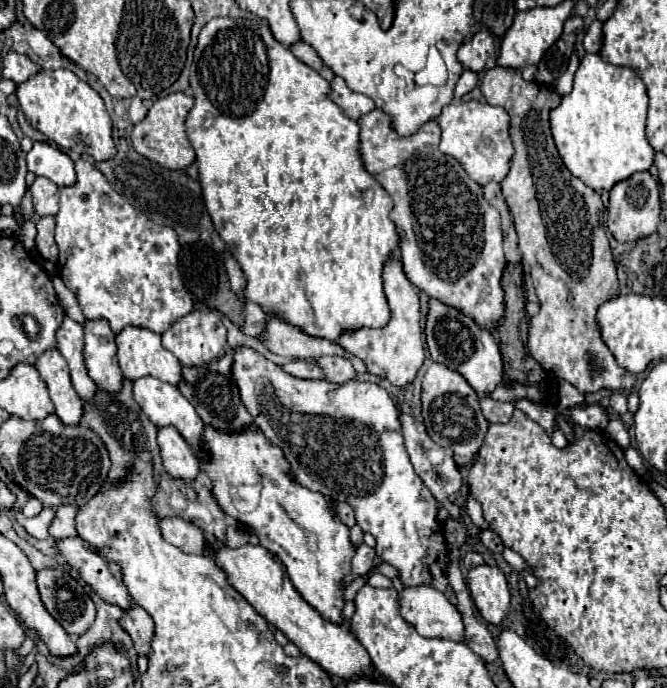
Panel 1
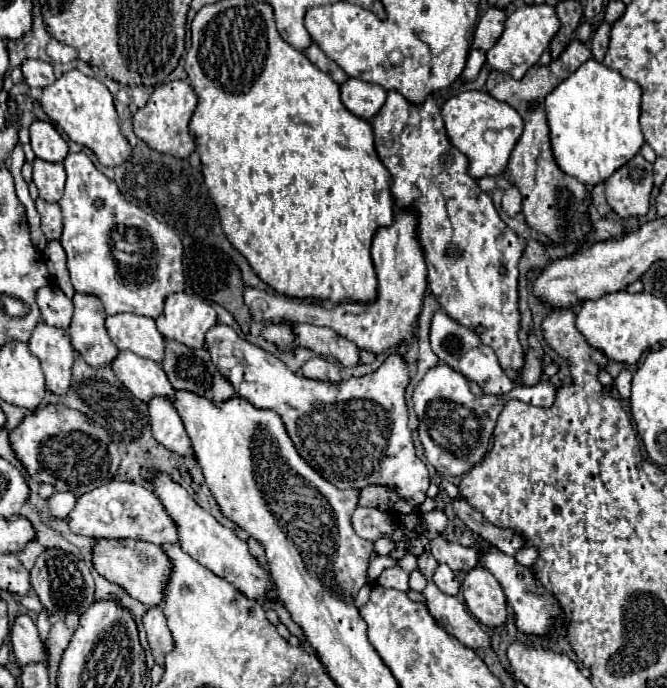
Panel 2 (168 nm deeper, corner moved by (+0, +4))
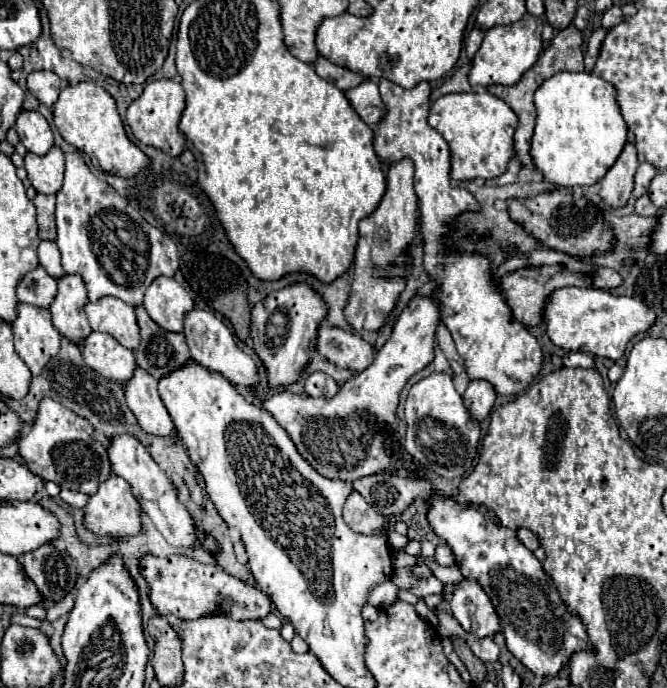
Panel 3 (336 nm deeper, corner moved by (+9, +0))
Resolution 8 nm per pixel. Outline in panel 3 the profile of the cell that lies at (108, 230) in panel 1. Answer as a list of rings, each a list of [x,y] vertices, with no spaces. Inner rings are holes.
[[[79,151],[65,153],[65,179],[57,193],[55,225],[55,243],[63,257],[63,269],[65,273],[79,273],[83,277],[91,301],[113,295],[137,307],[155,277],[173,277],[179,269],[179,251],[171,237],[149,225],[125,197],[97,179]]]

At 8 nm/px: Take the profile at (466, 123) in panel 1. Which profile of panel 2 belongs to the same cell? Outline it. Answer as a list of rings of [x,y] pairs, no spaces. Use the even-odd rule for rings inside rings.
[[[466,91],[450,97],[442,105],[442,117],[450,143],[470,159],[470,177],[482,179],[486,175],[502,175],[506,171],[510,153],[522,135],[520,115],[506,103],[496,101],[486,91]]]

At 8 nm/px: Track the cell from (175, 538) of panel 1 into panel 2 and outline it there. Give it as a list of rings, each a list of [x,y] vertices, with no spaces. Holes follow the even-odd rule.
[[[110,481],[82,497],[78,497],[78,503],[74,511],[66,517],[68,527],[76,535],[88,535],[88,537],[104,537],[104,539],[142,539],[150,543],[178,543],[178,527],[174,527],[174,519],[170,519],[170,513],[162,507],[160,499],[152,489],[148,489],[142,483],[128,483],[128,481]]]

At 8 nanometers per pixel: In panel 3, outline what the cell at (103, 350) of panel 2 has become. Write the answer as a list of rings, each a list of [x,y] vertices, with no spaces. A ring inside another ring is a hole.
[[[63,275],[57,279],[57,295],[49,311],[57,331],[73,343],[81,343],[91,333],[83,311],[85,303],[87,289],[81,275]]]

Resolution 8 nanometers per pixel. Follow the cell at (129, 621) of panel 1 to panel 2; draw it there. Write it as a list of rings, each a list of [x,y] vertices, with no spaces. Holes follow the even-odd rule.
[[[150,607],[146,611],[146,615],[142,617],[142,625],[144,625],[146,637],[148,637],[150,651],[152,651],[154,659],[156,659],[156,663],[162,665],[164,655],[174,649],[172,633],[170,633],[170,629],[166,625],[166,617],[162,615],[162,609],[160,607]]]

